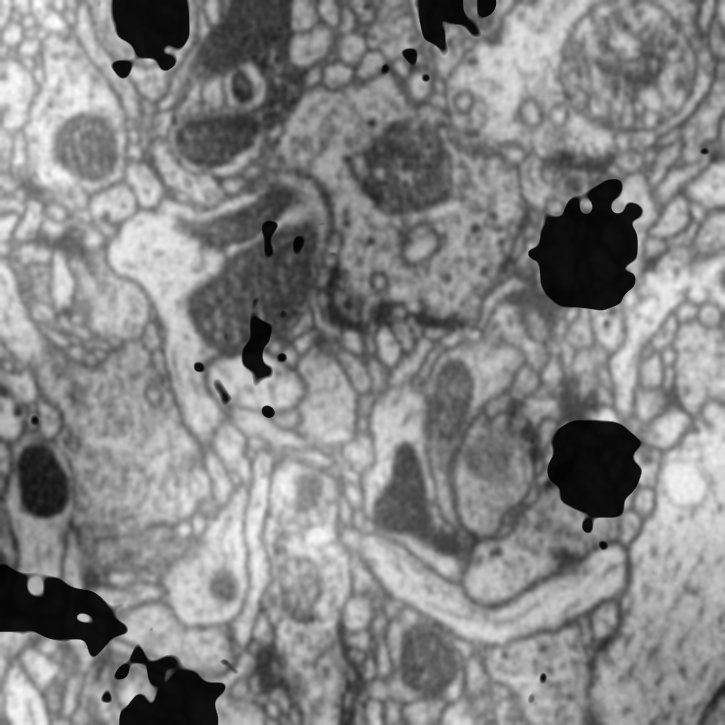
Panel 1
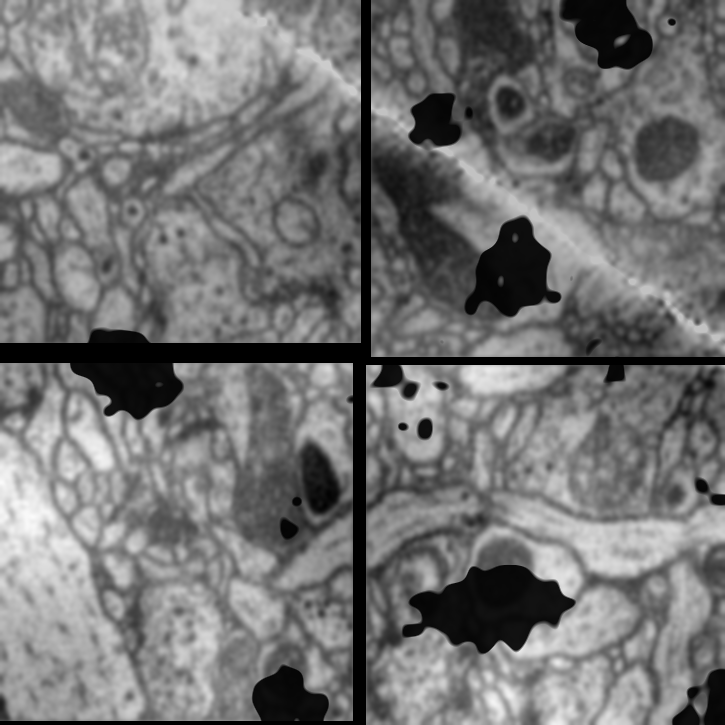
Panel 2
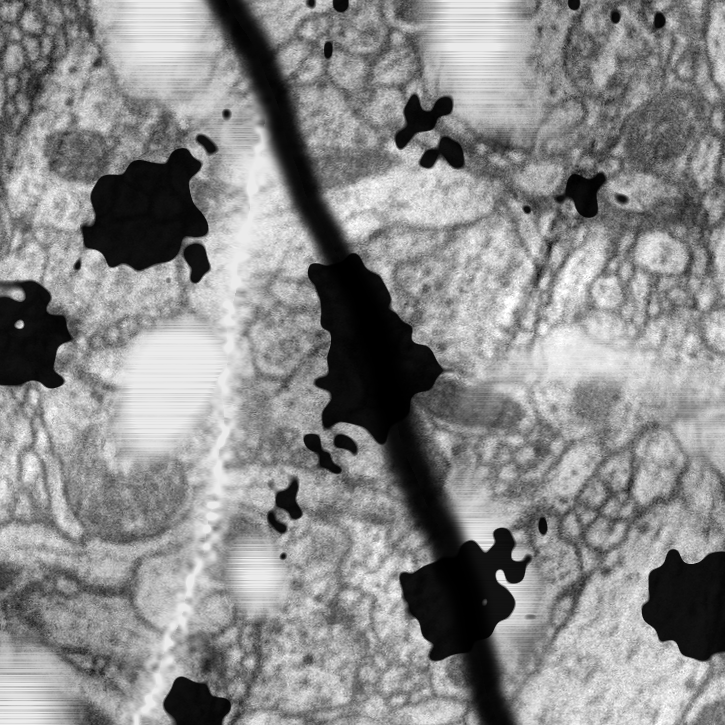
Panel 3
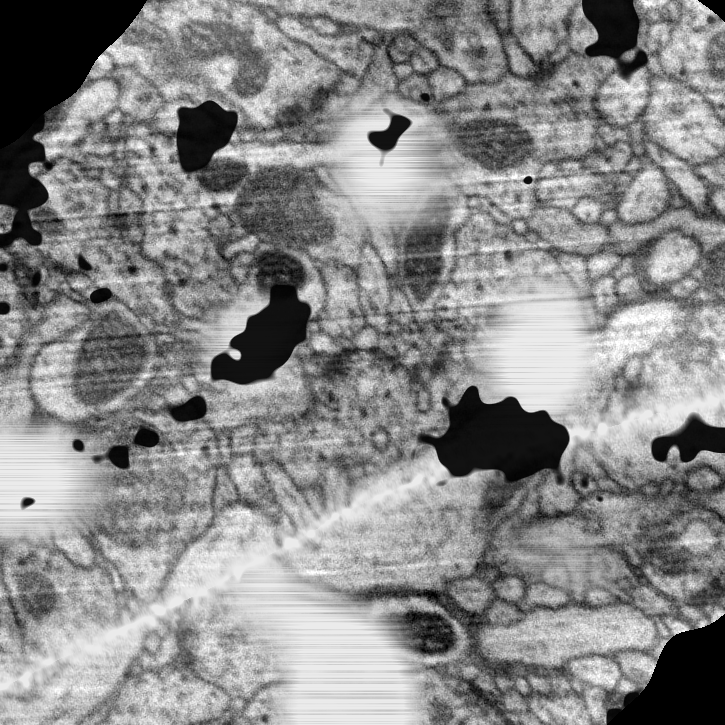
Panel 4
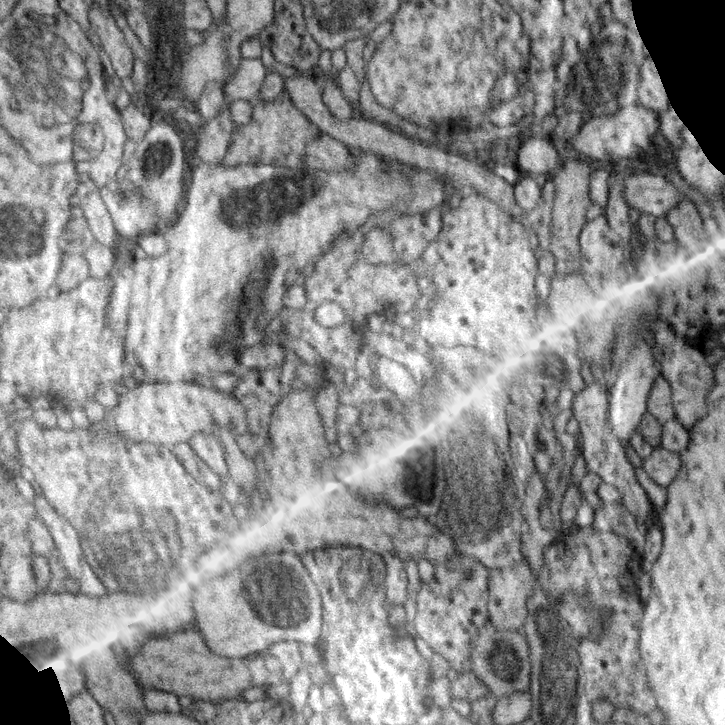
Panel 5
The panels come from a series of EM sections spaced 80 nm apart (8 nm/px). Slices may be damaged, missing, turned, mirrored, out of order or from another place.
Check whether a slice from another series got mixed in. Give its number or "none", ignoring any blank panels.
none

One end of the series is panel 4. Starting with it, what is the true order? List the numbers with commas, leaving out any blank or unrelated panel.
4, 3, 5, 2, 1

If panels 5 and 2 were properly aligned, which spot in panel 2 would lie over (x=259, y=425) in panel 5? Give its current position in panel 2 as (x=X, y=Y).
(x=458, y=391)

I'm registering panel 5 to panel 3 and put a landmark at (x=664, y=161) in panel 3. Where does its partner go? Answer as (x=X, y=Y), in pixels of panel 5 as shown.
(x=612, y=106)

